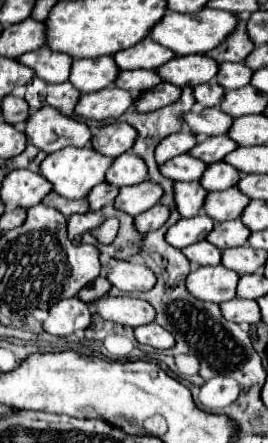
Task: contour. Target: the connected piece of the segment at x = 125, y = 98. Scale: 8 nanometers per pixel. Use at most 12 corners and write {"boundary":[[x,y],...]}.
{"boundary":[[117,86],[83,94],[77,114],[91,120],[119,118],[133,106]]}

